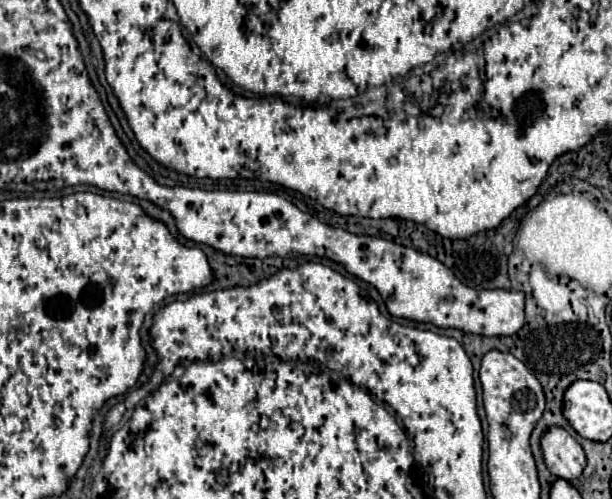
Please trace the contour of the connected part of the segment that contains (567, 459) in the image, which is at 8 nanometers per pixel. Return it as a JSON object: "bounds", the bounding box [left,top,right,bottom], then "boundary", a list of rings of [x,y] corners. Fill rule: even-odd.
{"bounds":[541,426,587,482],"boundary":[[[557,426],[549,428],[541,438],[541,448],[545,464],[555,478],[563,478],[567,482],[581,478],[587,458],[581,444],[569,432]]]}

